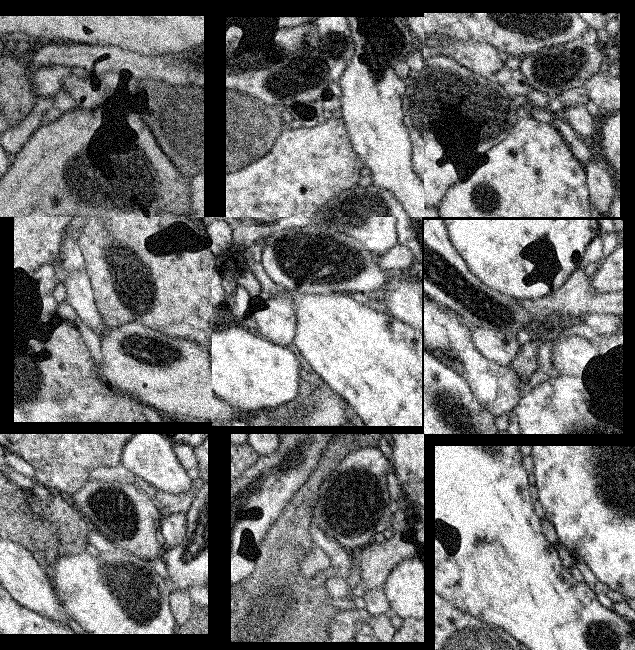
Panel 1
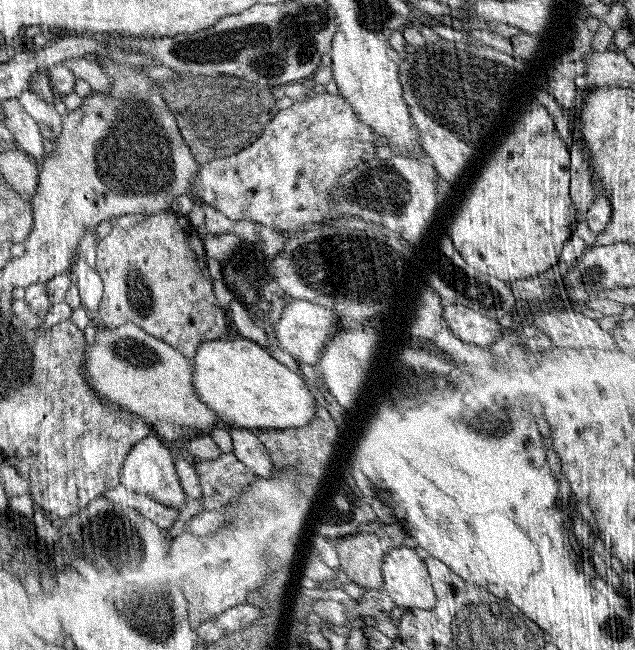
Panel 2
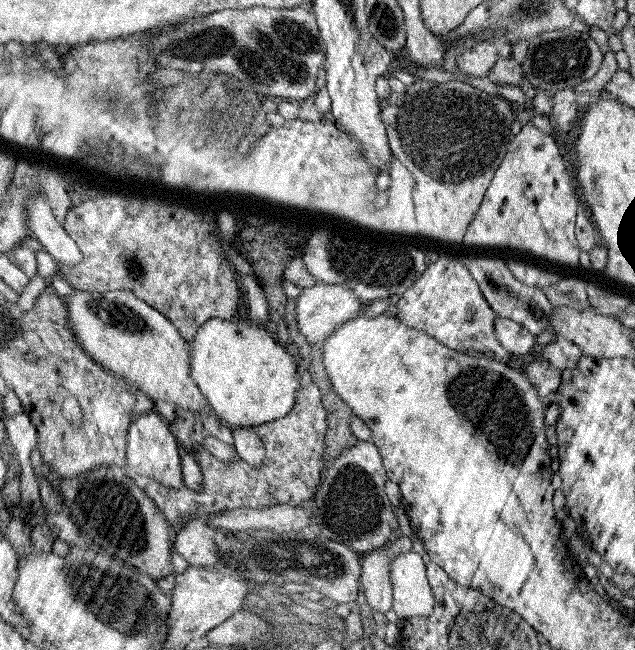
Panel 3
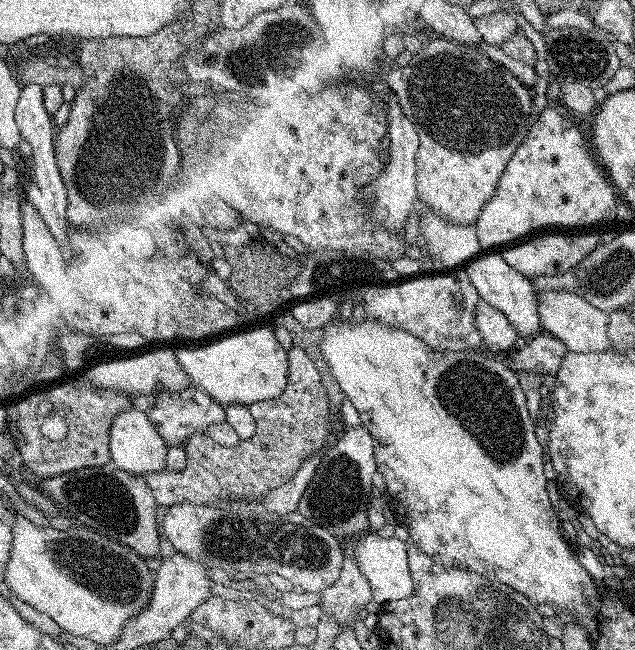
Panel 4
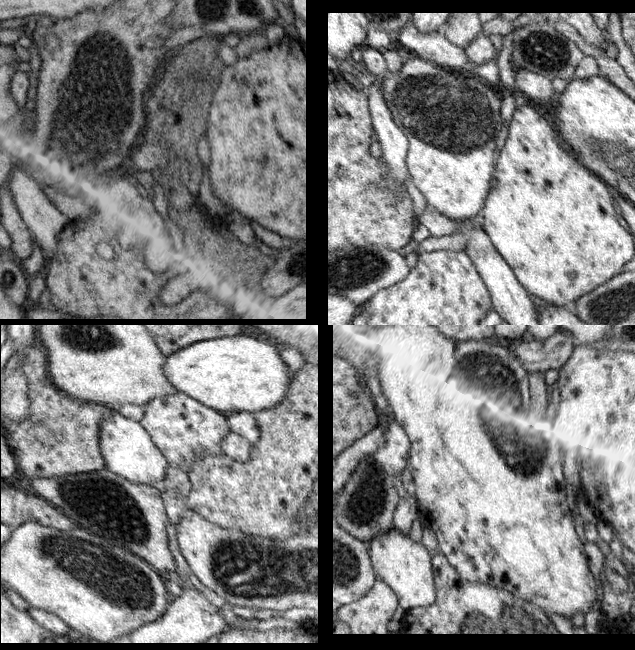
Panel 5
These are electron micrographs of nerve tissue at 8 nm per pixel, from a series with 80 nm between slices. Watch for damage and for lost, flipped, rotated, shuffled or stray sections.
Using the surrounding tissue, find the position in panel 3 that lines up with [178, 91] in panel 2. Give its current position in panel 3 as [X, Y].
[164, 94]

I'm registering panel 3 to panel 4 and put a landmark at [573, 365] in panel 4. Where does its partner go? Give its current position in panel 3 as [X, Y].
[585, 368]

